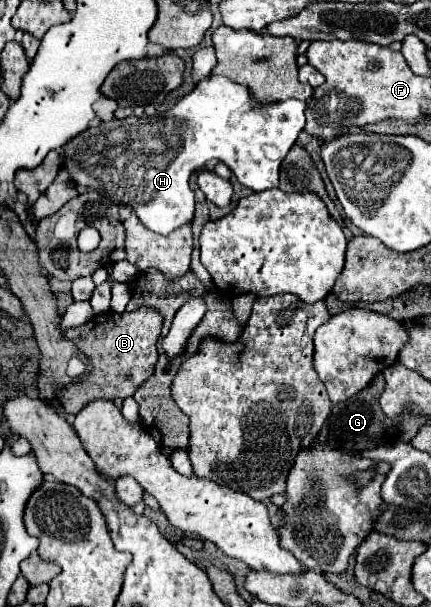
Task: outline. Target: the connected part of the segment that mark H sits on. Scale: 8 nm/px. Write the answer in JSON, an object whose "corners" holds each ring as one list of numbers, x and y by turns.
{"corners":[[208,76,188,96,184,96,180,102,176,102,162,114,154,114,150,118,114,118,110,122,100,122,96,128,88,128,78,136,70,138,64,144,62,168,70,174,70,180,74,184,86,188,90,186,92,190,102,192,102,196,114,200,116,204,134,208,146,228,158,234,166,234,192,220,194,192,190,192,188,178,196,168,202,168,208,162,222,160,234,172,240,184,256,192,278,188,280,162,298,140,298,134,304,130,304,108,306,104,296,98,282,100,276,104,256,104,252,100,252,94,246,88,242,90,242,84,236,84,226,76]]}

